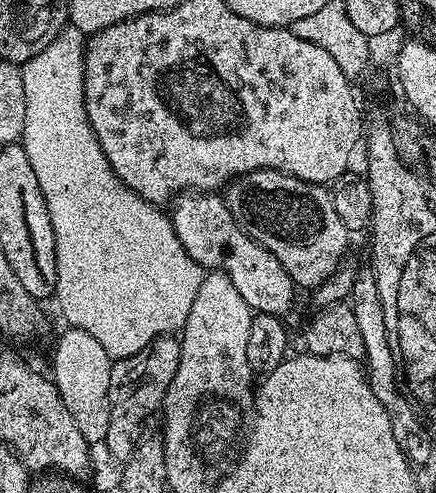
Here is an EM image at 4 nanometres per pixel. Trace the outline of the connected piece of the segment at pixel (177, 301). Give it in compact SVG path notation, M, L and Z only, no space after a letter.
M69 24L38 56L23 63L26 124L22 145L34 168L34 176L38 176L38 188L42 188L46 212L50 212L50 224L54 228L58 268L54 302L60 305L71 329L90 332L114 360L135 359L143 355L154 339L183 331L206 271L182 248L171 217L161 207L142 200L110 168L110 160L106 160L106 152L102 152L102 144L86 116L85 45L86 35Z

